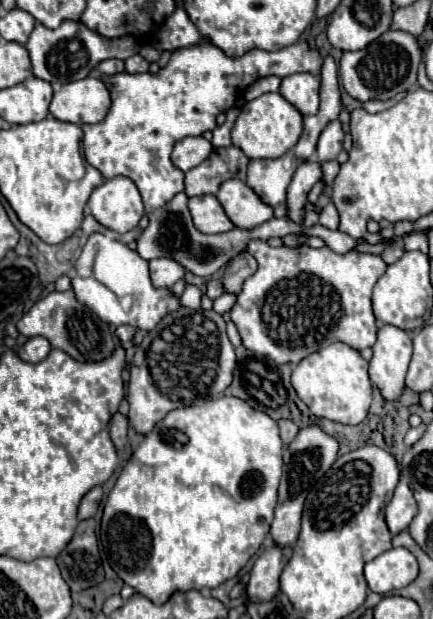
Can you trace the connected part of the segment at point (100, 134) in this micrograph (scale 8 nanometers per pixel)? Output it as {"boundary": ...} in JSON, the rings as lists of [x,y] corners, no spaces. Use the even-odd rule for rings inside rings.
{"boundary":[[[201,37],[201,41],[199,41],[197,45],[183,47],[183,49],[175,49],[175,51],[171,53],[169,63],[167,63],[165,67],[161,67],[161,69],[157,71],[157,75],[155,75],[155,73],[127,73],[127,71],[123,71],[123,73],[115,73],[115,75],[107,75],[107,77],[103,77],[105,81],[111,83],[111,101],[113,101],[113,103],[111,103],[111,109],[109,109],[109,115],[105,117],[105,121],[95,123],[95,125],[83,125],[83,151],[85,151],[85,157],[87,157],[87,161],[89,161],[95,169],[99,169],[99,171],[105,175],[105,179],[111,179],[111,177],[117,177],[117,175],[129,177],[129,179],[139,187],[145,207],[151,207],[151,211],[147,211],[147,213],[153,213],[155,209],[163,207],[163,205],[165,205],[167,201],[171,201],[177,193],[183,191],[183,171],[177,169],[177,167],[171,163],[171,151],[173,151],[173,145],[175,145],[177,141],[181,141],[183,137],[189,137],[189,135],[203,135],[205,131],[213,131],[213,129],[217,127],[215,117],[217,117],[221,111],[231,109],[233,103],[235,103],[235,99],[237,99],[237,97],[239,97],[239,95],[241,95],[241,93],[243,93],[251,83],[255,83],[259,77],[269,77],[269,75],[275,75],[275,77],[287,77],[287,75],[293,75],[293,73],[299,73],[299,71],[309,71],[309,73],[313,73],[313,75],[319,75],[321,65],[323,65],[321,55],[319,55],[317,51],[309,49],[309,43],[307,43],[307,41],[297,41],[297,43],[289,45],[289,47],[279,49],[279,51],[251,49],[251,51],[243,53],[241,57],[229,57],[229,55],[225,55],[217,45],[213,45],[207,37]]]}

